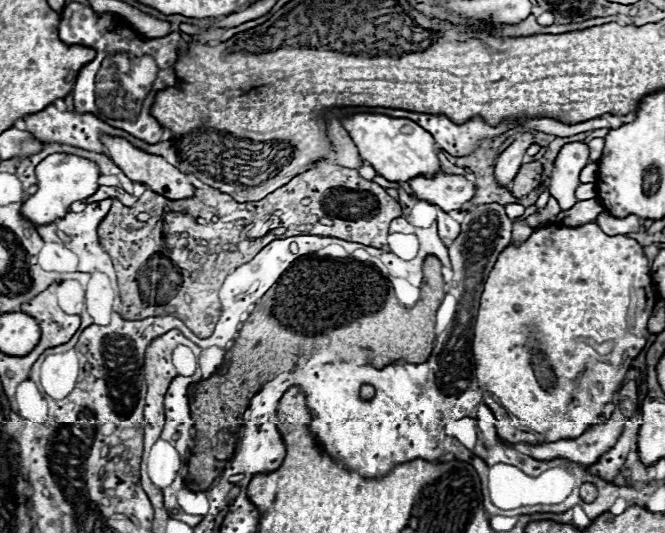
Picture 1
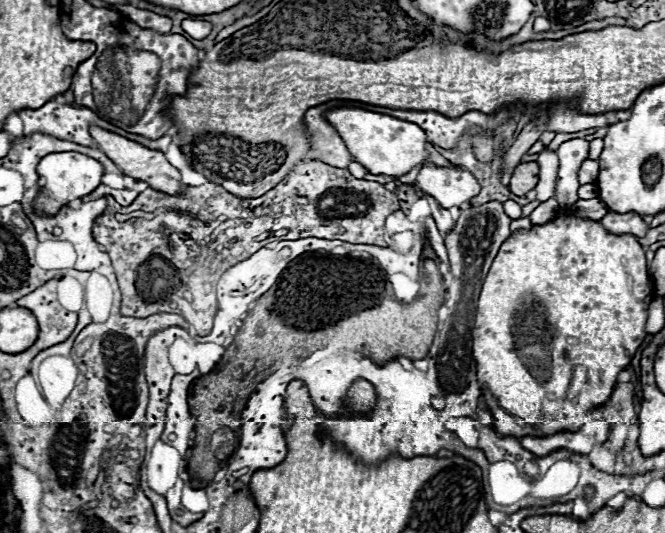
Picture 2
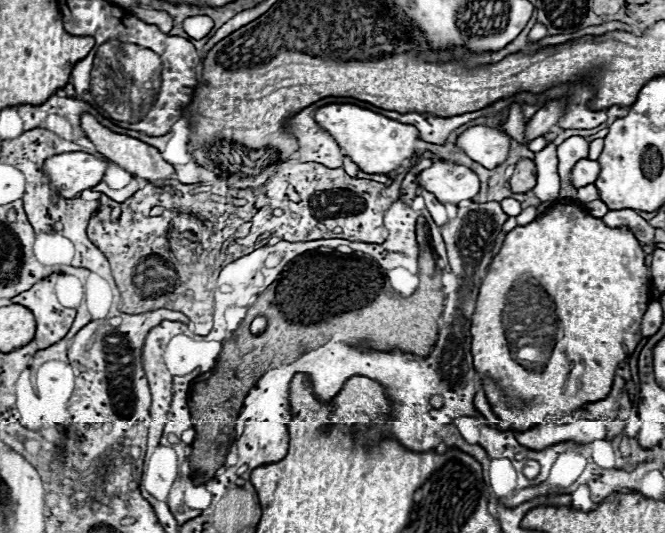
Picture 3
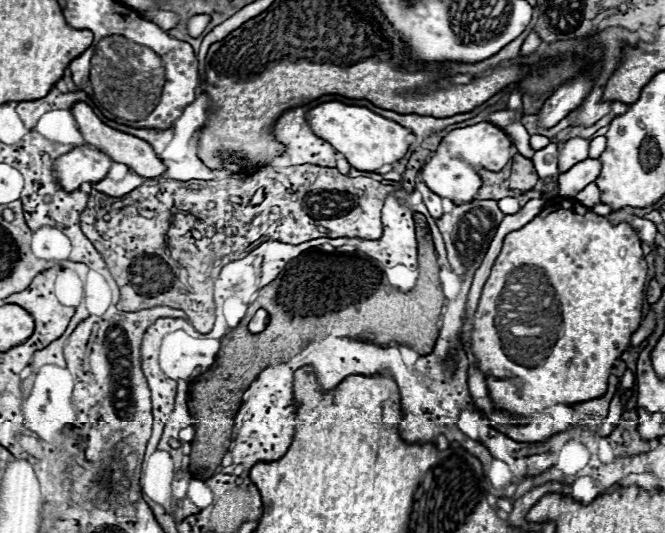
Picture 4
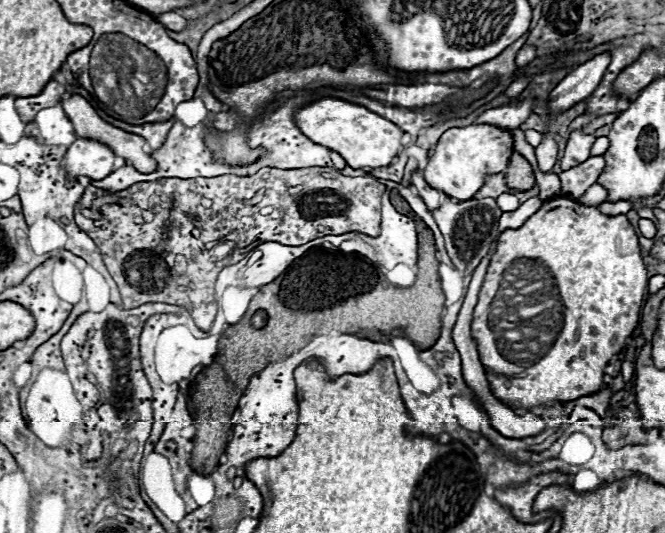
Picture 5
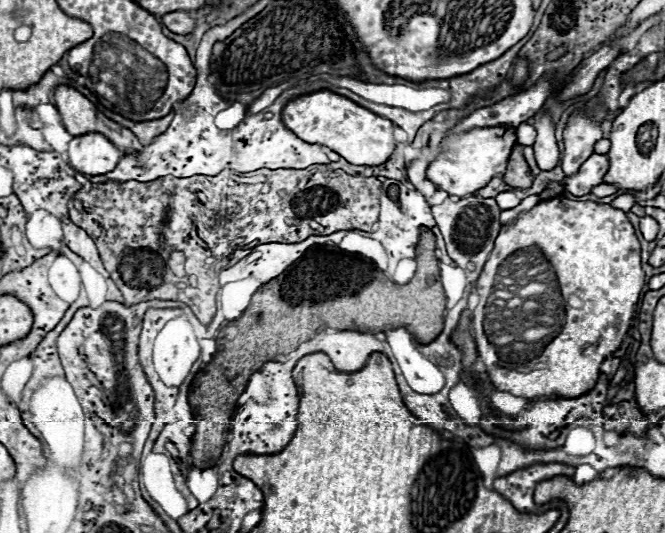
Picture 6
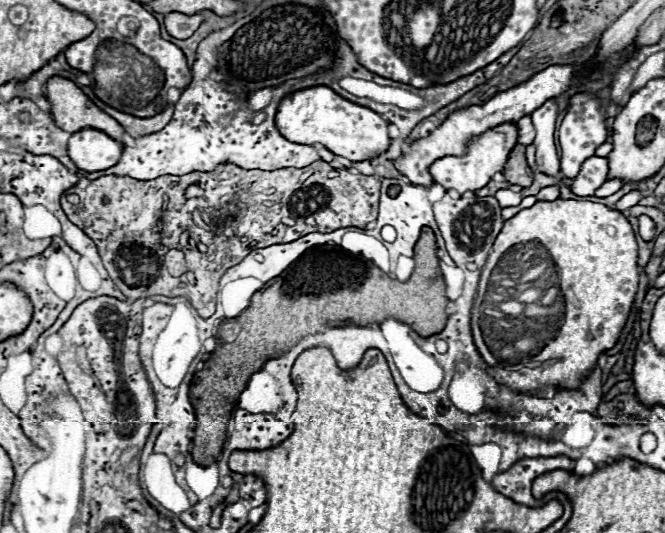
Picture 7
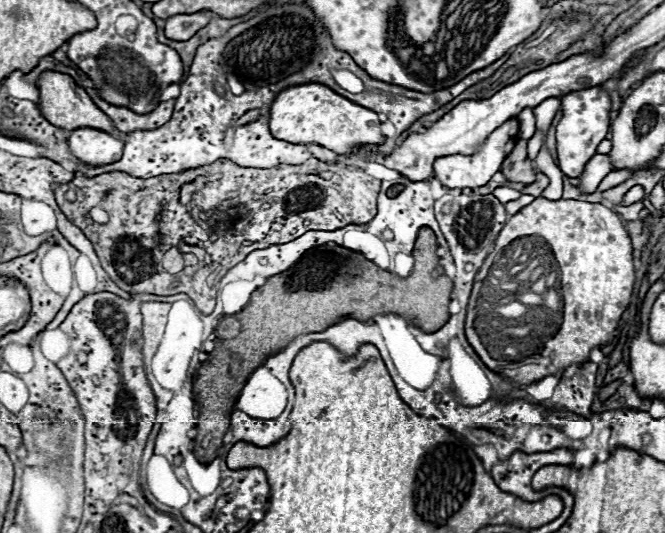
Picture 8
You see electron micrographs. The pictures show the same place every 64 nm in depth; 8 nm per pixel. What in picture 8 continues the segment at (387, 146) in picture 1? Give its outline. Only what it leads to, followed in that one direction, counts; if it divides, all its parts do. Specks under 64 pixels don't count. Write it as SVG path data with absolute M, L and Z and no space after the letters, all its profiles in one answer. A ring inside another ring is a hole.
M302 84L284 88L270 108L270 132L292 144L320 144L336 154L354 156L366 144L384 144L376 112L358 106L324 84Z

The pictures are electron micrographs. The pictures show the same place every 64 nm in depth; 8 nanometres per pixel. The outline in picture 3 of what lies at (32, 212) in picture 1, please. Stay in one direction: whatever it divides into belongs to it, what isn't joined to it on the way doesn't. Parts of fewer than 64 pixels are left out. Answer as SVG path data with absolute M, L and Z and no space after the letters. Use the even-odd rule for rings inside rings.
M64 152L44 160L42 170L46 172L52 188L62 198L76 198L82 190L100 184L108 164L86 152Z

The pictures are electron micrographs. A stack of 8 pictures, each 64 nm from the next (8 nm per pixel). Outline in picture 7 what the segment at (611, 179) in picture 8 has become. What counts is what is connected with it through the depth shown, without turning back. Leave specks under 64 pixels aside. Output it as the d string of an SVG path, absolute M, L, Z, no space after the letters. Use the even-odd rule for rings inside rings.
M606 180L606 182L594 192L594 196L598 196L598 198L606 198L606 196L614 194L614 192L620 190L620 188L622 188L622 180Z

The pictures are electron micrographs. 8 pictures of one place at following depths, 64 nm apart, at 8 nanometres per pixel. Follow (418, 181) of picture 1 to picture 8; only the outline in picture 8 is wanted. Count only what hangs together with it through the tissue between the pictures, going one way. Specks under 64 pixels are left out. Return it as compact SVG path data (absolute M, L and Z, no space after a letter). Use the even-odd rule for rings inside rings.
M512 118L510 122L504 122L500 128L496 128L480 146L480 150L472 156L460 156L460 154L452 154L452 156L442 156L434 162L434 174L436 178L448 186L448 188L480 188L484 186L502 166L504 158L512 152L514 144L518 142L518 120Z

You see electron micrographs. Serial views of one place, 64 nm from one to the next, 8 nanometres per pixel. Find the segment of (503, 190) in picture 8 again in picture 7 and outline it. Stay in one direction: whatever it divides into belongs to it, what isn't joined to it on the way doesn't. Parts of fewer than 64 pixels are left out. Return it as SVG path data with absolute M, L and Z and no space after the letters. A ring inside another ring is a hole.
M498 190L496 192L496 200L500 202L502 208L510 208L510 206L518 206L520 204L520 194L512 192L512 190Z

